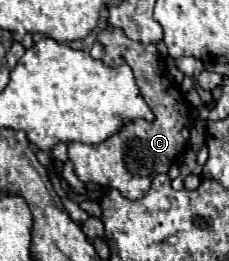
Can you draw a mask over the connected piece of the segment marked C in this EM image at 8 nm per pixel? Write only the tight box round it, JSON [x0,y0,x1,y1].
[69,28,193,200]

